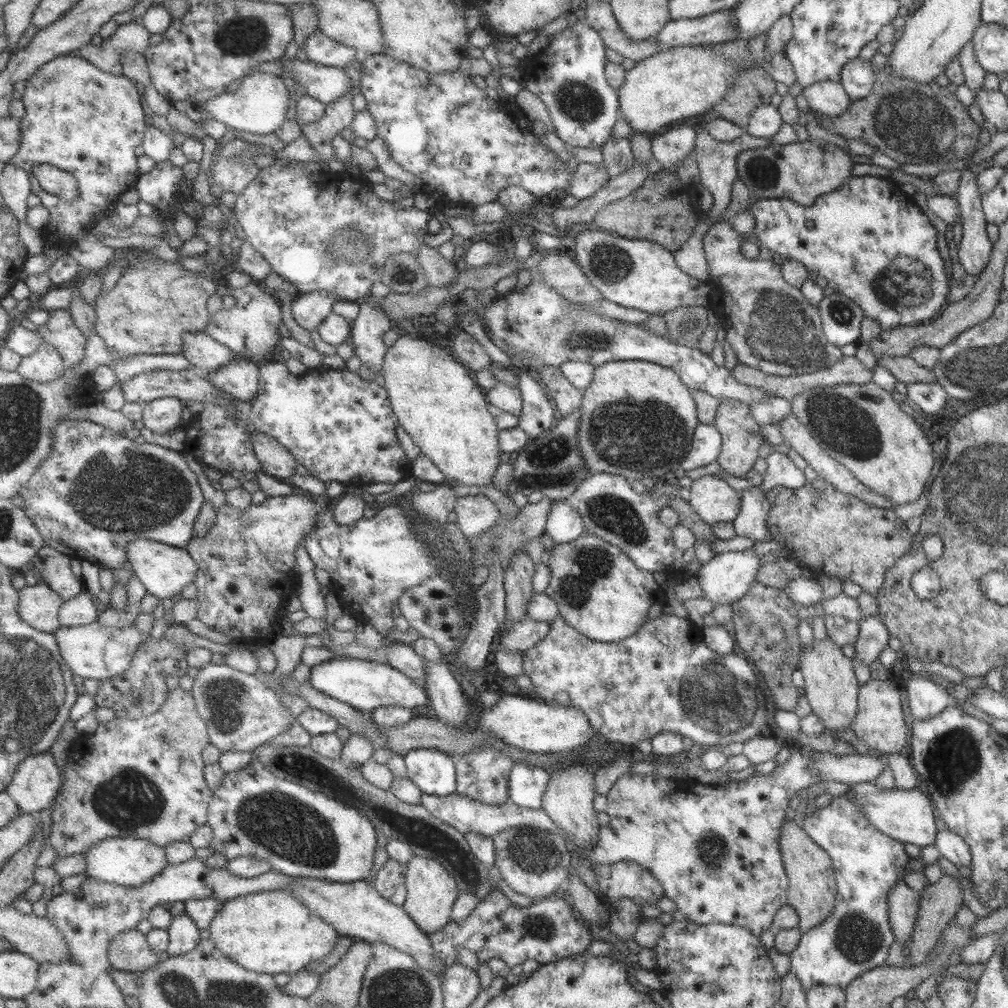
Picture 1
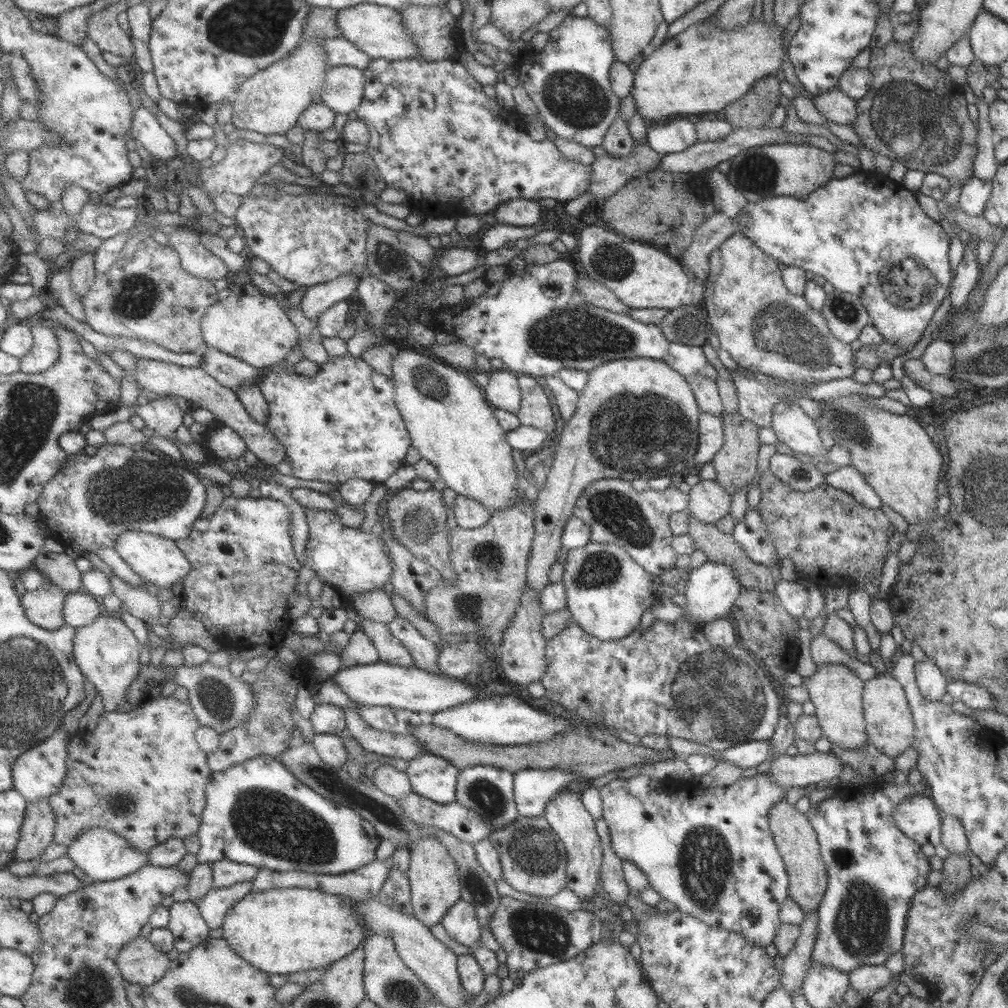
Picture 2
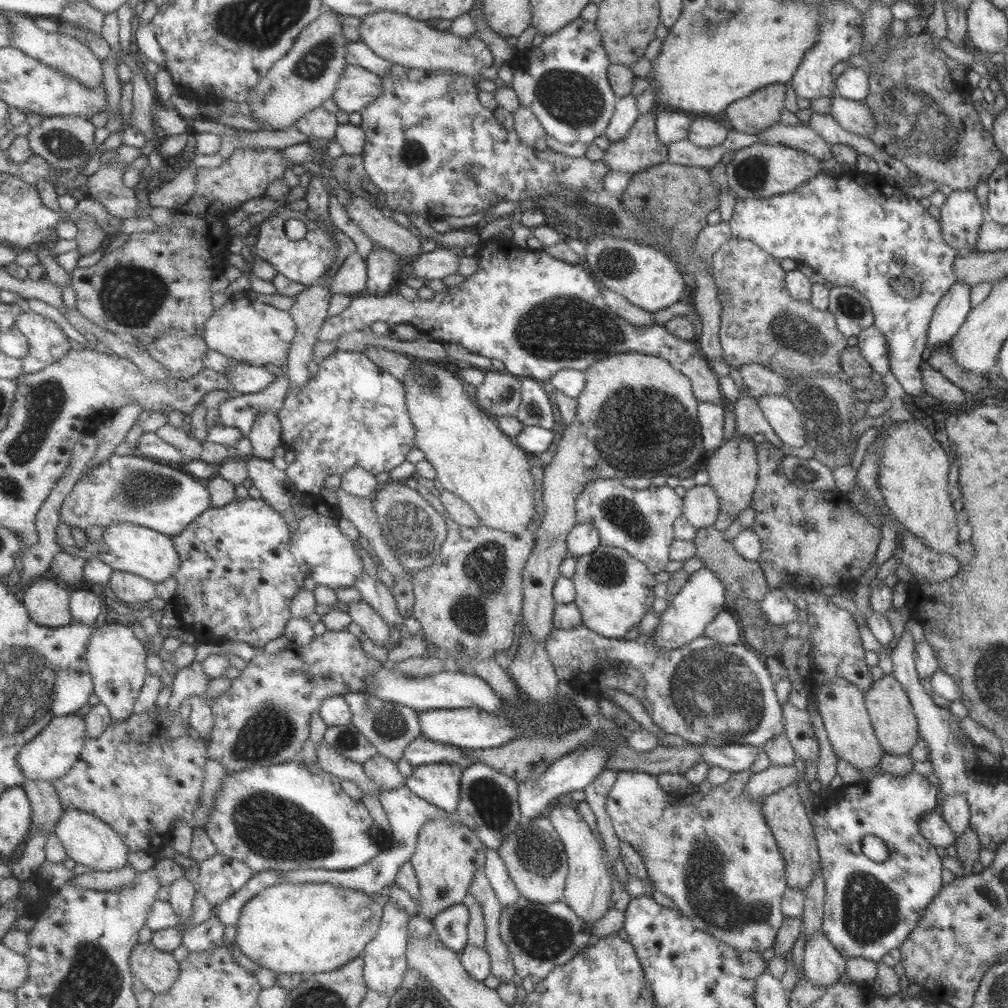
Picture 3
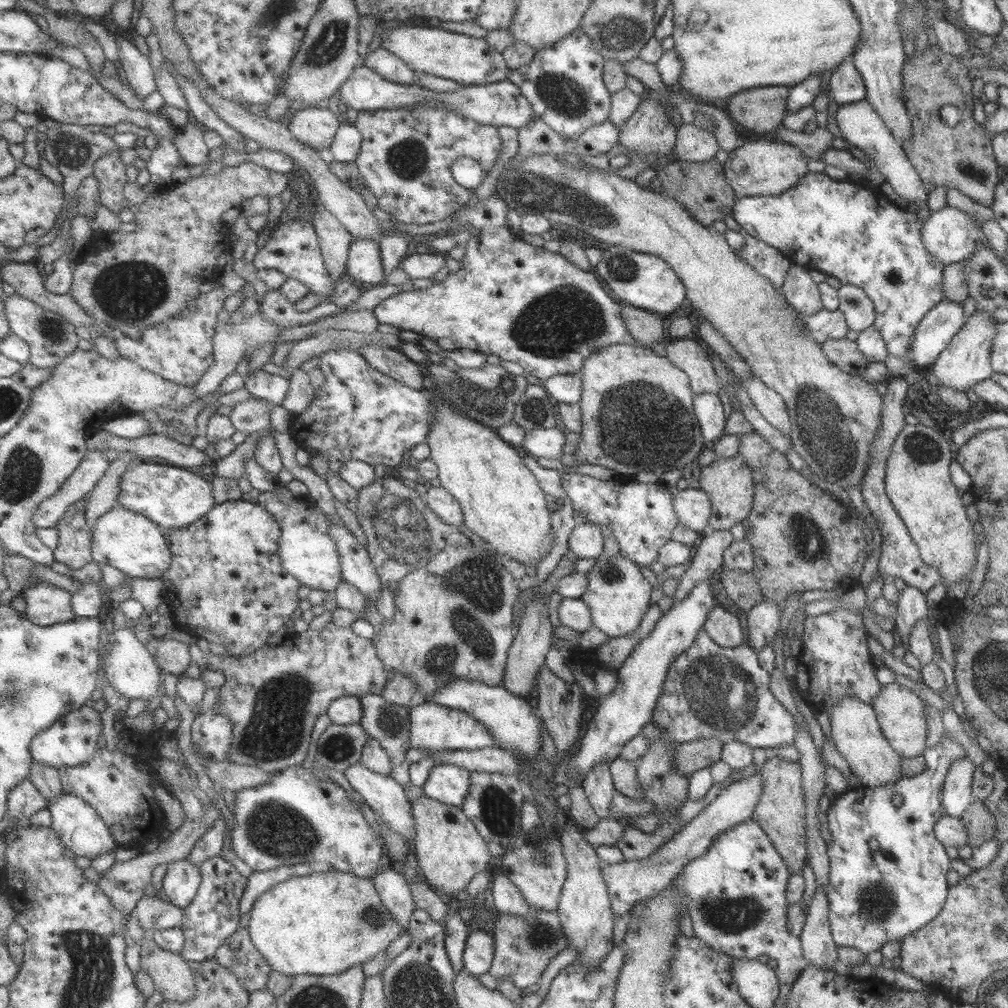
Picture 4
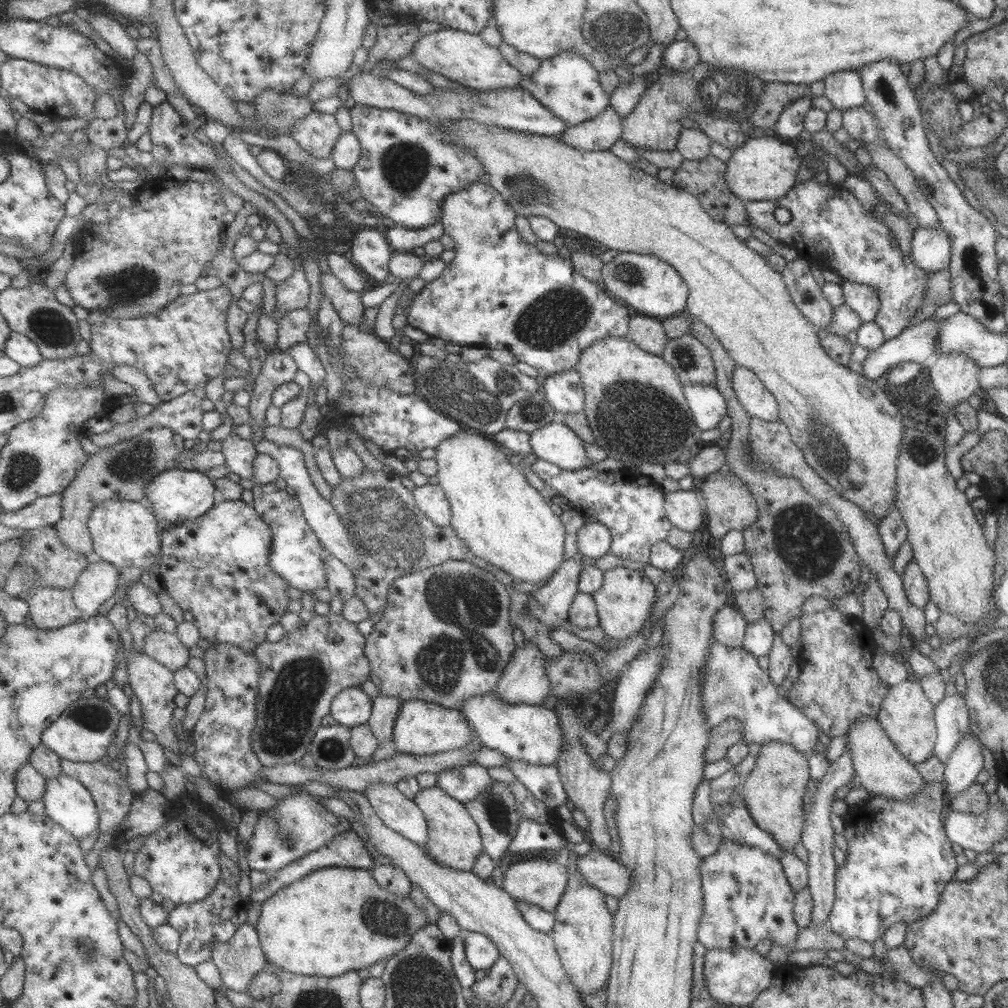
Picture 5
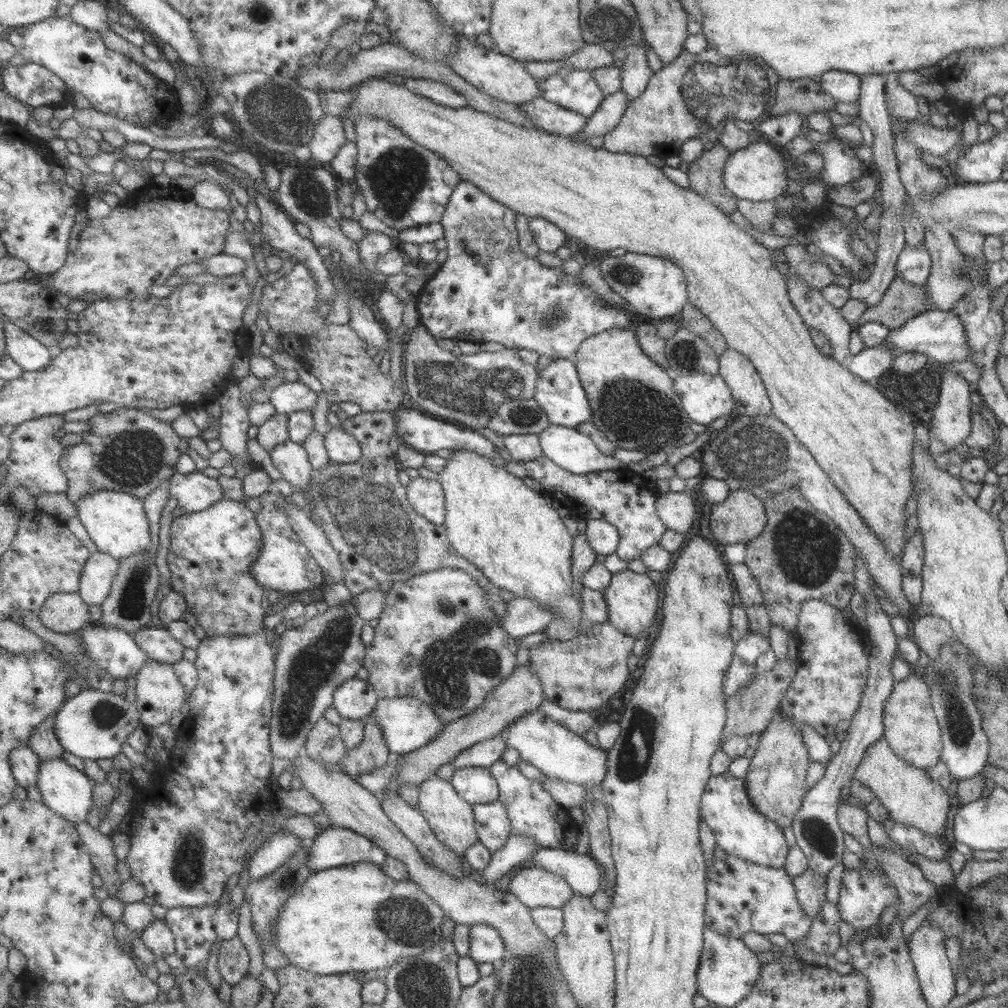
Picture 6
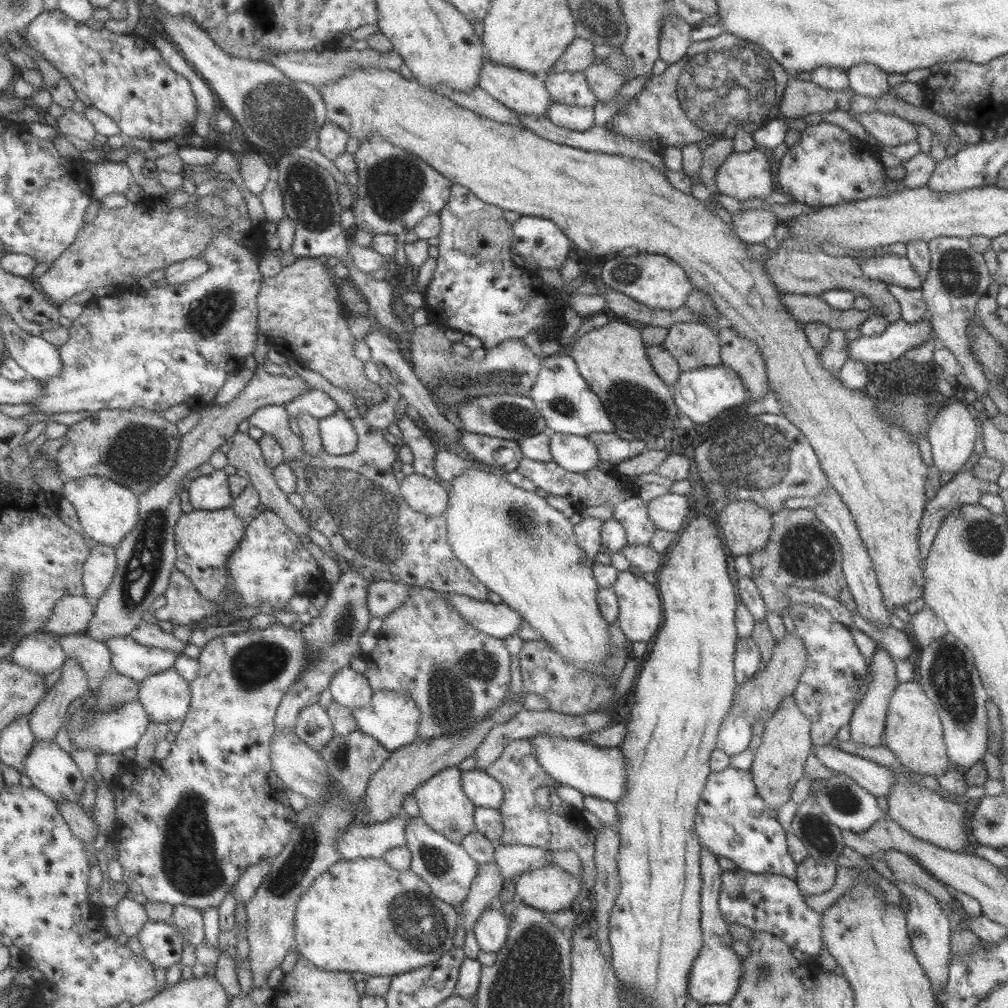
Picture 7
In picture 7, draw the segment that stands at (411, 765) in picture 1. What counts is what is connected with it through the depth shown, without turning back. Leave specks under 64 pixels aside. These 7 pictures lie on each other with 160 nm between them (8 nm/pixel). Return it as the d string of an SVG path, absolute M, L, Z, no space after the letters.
M471 769L462 772L462 791L478 807L497 809L503 802L501 785L482 769Z

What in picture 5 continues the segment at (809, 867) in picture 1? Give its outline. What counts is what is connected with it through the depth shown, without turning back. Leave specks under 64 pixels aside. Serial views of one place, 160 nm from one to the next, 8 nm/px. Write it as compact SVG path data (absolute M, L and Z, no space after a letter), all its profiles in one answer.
M768 742L761 745L757 753L756 763L747 778L741 782L742 800L751 815L753 822L768 832L777 846L785 852L793 852L793 847L801 840L801 833L804 827L803 793L805 792L806 782L810 779L808 773L808 757L790 744L782 742Z

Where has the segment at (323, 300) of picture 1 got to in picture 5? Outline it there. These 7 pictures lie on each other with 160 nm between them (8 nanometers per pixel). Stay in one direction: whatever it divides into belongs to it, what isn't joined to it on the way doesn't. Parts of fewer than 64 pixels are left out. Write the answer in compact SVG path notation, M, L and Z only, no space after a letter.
M361 227L350 243L352 258L356 265L371 278L385 283L390 271L394 248L388 238L375 227Z

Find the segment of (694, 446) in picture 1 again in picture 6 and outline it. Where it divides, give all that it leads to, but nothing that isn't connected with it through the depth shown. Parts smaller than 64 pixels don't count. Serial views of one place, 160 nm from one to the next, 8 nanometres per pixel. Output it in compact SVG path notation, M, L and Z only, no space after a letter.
M718 374L673 376L673 388L691 421L708 426L725 414L733 414L729 387Z

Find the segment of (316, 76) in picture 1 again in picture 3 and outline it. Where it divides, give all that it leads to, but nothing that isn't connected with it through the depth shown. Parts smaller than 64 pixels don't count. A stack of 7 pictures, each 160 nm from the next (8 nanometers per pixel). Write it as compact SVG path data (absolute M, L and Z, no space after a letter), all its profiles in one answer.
M351 65L343 72L343 78L333 95L339 111L344 114L361 113L383 93L383 78L365 68Z

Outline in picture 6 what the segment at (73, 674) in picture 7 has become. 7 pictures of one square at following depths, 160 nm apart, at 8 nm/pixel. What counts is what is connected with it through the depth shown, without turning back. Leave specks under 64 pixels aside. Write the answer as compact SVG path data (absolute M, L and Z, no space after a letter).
M58 712L41 723L33 733L29 745L38 753L41 760L55 760L66 756L66 750L59 740L55 728Z

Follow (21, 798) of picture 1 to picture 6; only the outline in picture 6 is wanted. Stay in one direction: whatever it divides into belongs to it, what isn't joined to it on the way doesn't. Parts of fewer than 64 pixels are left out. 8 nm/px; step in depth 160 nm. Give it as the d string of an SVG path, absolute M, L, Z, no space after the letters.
M95 688L83 689L74 697L68 698L60 708L55 728L66 755L72 754L73 758L81 757L87 760L115 758L123 752L127 736L137 728L142 728L141 714L135 701L131 705L123 695Z

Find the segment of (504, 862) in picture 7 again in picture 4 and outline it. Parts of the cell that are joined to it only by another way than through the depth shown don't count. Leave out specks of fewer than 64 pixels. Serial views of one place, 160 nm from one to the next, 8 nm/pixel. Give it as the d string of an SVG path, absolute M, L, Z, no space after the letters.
M758 772L746 779L733 781L717 794L717 797L703 808L699 814L681 830L674 833L655 852L641 860L624 860L620 863L602 863L601 874L606 884L610 900L612 919L626 918L632 906L640 900L655 896L664 891L671 884L674 876L681 872L683 865L698 856L701 856L710 842L719 833L733 825L752 818L759 794L762 792L762 780Z

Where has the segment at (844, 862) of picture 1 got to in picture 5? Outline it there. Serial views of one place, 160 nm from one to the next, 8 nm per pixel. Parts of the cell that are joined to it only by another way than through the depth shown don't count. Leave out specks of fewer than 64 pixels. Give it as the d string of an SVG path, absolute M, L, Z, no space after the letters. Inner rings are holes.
M957 691L945 695L937 706L934 706L934 725L936 739L932 748L932 755L937 757L941 764L948 761L950 752L956 747L968 732L968 712L964 697L959 697ZM926 781L923 788L916 794L913 800L889 800L885 796L872 795L869 799L865 800L862 804L850 806L844 815L842 816L843 825L843 838L847 844L847 851L845 857L845 863L841 866L836 866L835 878L834 878L834 901L832 909L828 916L828 925L831 932L834 932L837 936L840 936L844 941L849 938L858 938L863 942L868 942L870 945L881 938L882 934L894 924L898 922L904 922L905 924L911 924L928 914L937 906L940 899L940 893L943 892L944 886L947 882L954 878L954 872L958 867L955 863L955 853L951 851L952 842L946 837L944 833L943 825L941 824L941 813L947 810L946 807L946 795L944 792L944 785L939 781Z

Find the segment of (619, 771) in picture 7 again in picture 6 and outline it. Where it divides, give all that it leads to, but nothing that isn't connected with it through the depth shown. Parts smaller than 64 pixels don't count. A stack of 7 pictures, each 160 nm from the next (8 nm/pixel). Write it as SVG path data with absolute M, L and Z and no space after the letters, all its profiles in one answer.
M533 709L525 715L507 723L505 730L500 732L505 748L517 750L520 759L529 762L531 766L539 769L547 777L557 777L570 783L581 784L581 786L600 786L601 779L605 776L606 751L589 745L584 738L569 732L561 723L551 720L543 711Z

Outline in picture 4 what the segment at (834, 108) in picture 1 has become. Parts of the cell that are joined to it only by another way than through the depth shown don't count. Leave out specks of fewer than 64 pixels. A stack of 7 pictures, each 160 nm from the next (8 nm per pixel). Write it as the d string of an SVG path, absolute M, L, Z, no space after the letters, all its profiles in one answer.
M865 100L838 106L834 118L845 141L863 151L865 157L877 168L885 178L884 182L887 182L893 188L895 194L904 198L907 205L917 203L920 209L926 207L928 192L925 191L923 182L919 179L913 165L907 160L900 144Z

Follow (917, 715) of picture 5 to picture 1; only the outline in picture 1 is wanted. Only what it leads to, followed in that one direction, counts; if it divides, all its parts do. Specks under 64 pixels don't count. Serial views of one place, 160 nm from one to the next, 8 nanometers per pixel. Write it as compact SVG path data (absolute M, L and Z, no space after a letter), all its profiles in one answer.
M869 679L861 684L857 693L857 708L854 719L848 726L854 735L862 740L869 748L877 750L879 753L890 755L899 753L907 742L907 726L903 720L903 710L901 710L900 685L894 684L887 679Z

